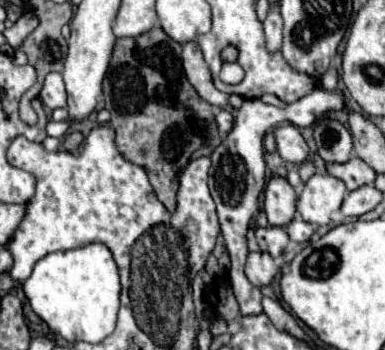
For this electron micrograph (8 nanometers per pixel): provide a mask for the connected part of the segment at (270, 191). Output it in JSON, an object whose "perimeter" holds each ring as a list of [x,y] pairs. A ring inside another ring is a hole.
{"perimeter":[[[271,178],[265,186],[263,208],[271,226],[287,226],[295,216],[297,194],[285,178]]]}

